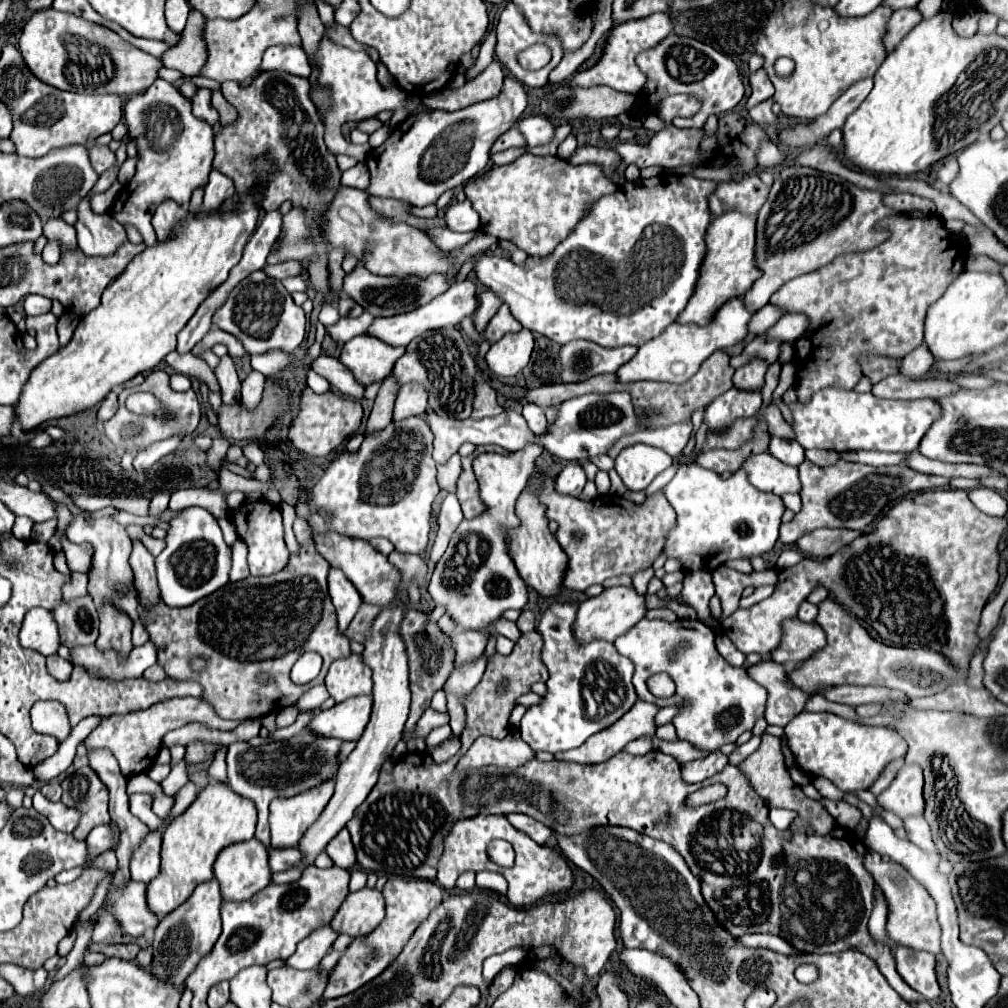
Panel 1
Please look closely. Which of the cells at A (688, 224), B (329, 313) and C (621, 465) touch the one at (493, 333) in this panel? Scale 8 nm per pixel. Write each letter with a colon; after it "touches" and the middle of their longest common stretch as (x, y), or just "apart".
A: touches (513, 314)
B: apart
C: apart

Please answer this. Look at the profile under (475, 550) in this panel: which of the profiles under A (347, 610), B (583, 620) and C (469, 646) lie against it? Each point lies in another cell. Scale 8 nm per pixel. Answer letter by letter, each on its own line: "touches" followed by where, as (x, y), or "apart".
A: apart
B: apart
C: touches (473, 630)

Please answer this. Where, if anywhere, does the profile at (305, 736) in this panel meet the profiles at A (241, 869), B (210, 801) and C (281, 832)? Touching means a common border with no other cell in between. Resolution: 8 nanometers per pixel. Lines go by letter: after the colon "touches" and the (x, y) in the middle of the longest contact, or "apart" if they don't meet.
A: touches (262, 841)
B: touches (250, 800)
C: touches (288, 797)

